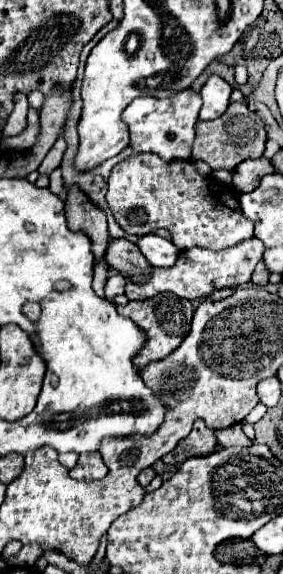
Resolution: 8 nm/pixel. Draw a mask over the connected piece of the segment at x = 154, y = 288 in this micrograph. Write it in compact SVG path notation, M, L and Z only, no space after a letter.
M257 237L245 239L229 249L221 249L221 251L211 251L211 249L203 249L203 247L193 247L193 249L185 249L179 253L175 265L171 267L151 267L151 273L147 277L147 281L137 283L133 279L125 279L125 295L127 299L147 299L153 297L161 291L171 291L179 297L185 297L189 301L193 299L205 299L207 295L211 295L217 289L225 289L225 287L239 287L243 283L251 281L253 269L255 265L263 259L263 243Z

